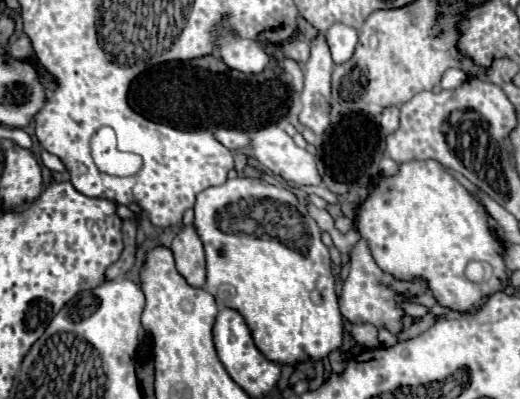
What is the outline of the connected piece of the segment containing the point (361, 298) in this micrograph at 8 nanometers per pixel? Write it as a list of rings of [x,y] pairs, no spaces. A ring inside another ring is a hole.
[[[360,237],[360,241],[352,247],[350,253],[350,273],[344,279],[342,293],[338,297],[340,311],[348,323],[370,323],[376,329],[388,329],[392,335],[398,335],[404,331],[402,317],[406,315],[404,309],[400,309],[400,303],[408,303],[424,293],[430,293],[428,283],[424,279],[412,279],[412,281],[402,281],[392,277],[390,273],[382,271],[376,261],[372,259],[368,241]]]

